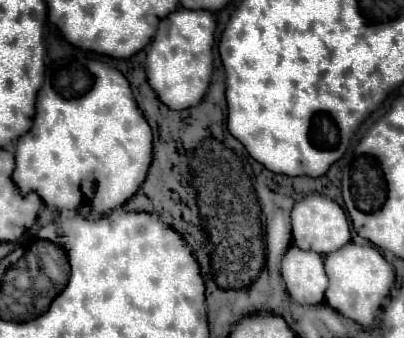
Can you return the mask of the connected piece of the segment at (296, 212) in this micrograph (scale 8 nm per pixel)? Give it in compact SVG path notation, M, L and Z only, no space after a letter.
M309 194L303 200L295 202L291 210L291 226L293 226L293 244L301 250L313 250L321 256L327 256L343 248L351 240L349 222L343 208L321 194Z

